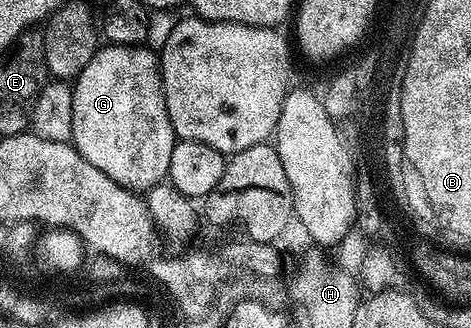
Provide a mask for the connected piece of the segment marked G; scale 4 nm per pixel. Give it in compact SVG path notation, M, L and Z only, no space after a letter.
M102 46L87 61L87 69L78 73L73 88L73 138L77 152L95 169L107 173L111 181L128 191L147 193L156 183L168 176L171 165L171 149L175 142L173 126L167 117L165 94L161 84L161 60L156 50L148 46Z

